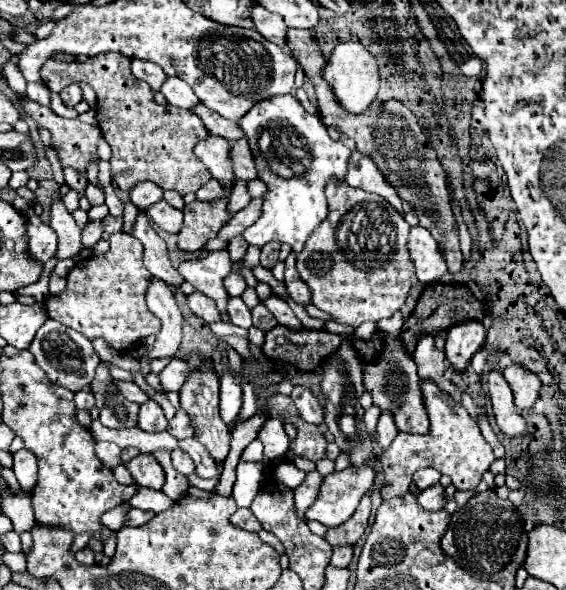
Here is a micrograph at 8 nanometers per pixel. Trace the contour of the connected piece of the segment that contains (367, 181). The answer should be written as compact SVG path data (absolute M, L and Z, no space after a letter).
M351 152L349 158L349 166L347 166L347 174L345 174L345 182L349 186L361 188L365 192L373 192L379 194L381 198L385 198L401 216L405 214L403 210L403 200L399 198L397 190L387 182L387 178L381 174L381 170L375 166L375 162L361 152Z

